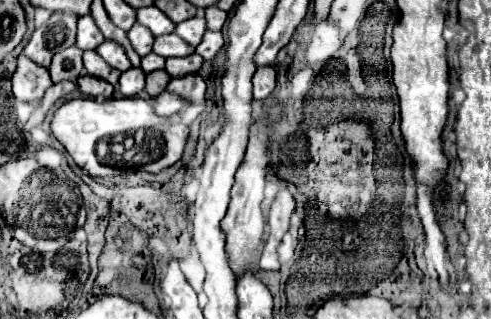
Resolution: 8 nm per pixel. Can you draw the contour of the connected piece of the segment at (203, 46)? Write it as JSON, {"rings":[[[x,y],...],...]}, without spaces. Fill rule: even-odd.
{"rings":[[[206,31],[204,37],[202,37],[202,43],[196,47],[196,53],[200,57],[204,57],[204,61],[210,61],[218,51],[220,47],[224,45],[224,39],[222,39],[222,33],[214,33],[214,31]]]}

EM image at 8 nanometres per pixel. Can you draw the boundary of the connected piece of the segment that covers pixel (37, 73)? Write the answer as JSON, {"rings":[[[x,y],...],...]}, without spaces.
{"rings":[[[24,55],[18,57],[18,69],[12,75],[12,93],[16,101],[40,103],[50,85],[50,73],[44,67],[32,63]]]}

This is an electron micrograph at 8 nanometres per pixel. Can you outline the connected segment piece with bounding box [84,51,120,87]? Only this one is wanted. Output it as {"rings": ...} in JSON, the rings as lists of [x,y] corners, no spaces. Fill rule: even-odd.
{"rings":[[[84,51],[84,69],[88,75],[94,75],[98,79],[104,79],[108,81],[110,85],[118,85],[118,77],[120,77],[120,71],[110,67],[96,51]]]}

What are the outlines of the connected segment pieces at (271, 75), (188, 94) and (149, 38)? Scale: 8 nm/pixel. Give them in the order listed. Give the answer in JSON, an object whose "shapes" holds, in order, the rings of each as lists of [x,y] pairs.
{"shapes":[[[[260,67],[252,79],[254,83],[254,99],[266,99],[276,87],[276,71],[274,67]]],[[[190,73],[186,77],[176,77],[168,83],[168,89],[182,95],[190,103],[204,103],[204,93],[206,93],[206,83],[198,73]]],[[[134,23],[134,25],[132,25],[132,29],[128,31],[128,39],[130,39],[134,51],[136,51],[140,57],[144,57],[144,55],[148,55],[148,53],[152,51],[154,35],[152,35],[146,27],[142,27],[140,23]]]]}

